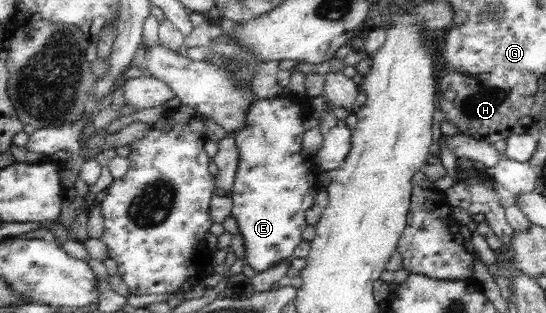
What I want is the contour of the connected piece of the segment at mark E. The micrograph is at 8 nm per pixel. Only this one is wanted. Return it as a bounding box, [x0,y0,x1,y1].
[230,96,318,273]

